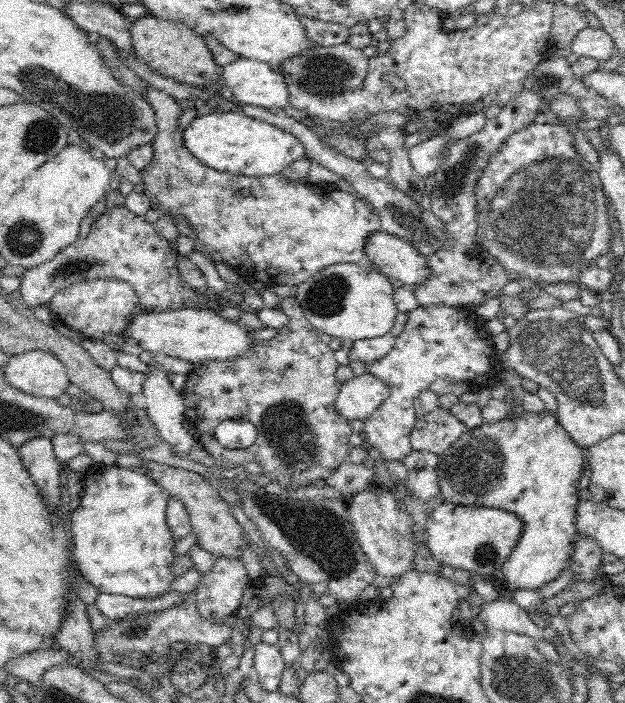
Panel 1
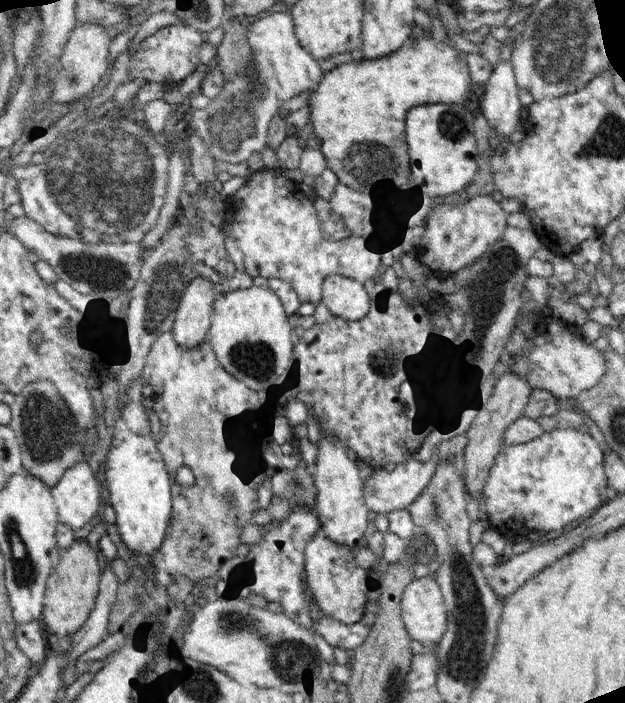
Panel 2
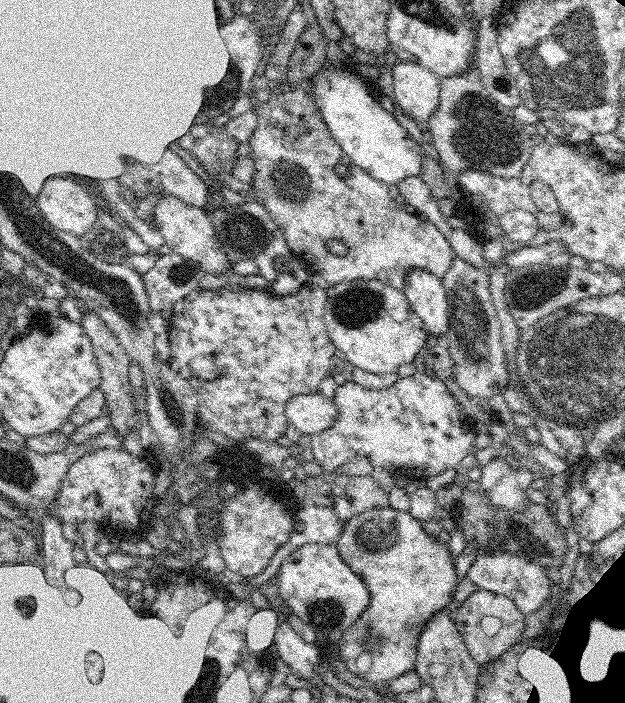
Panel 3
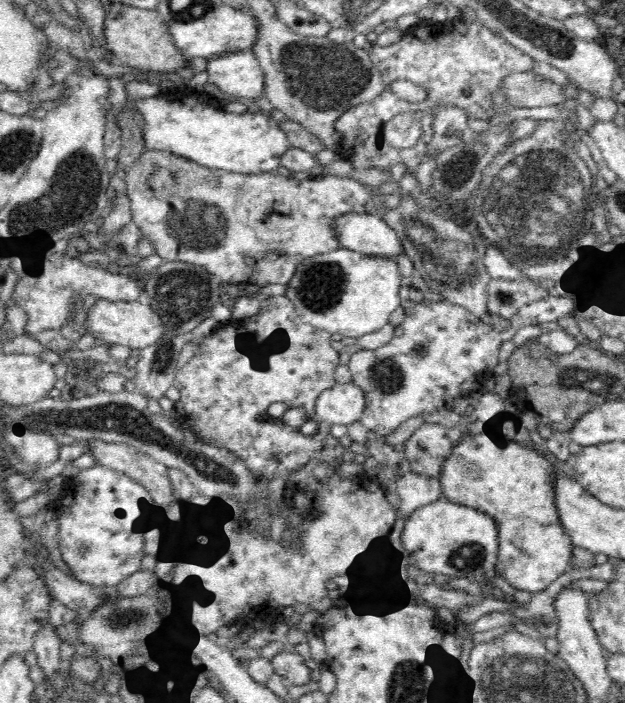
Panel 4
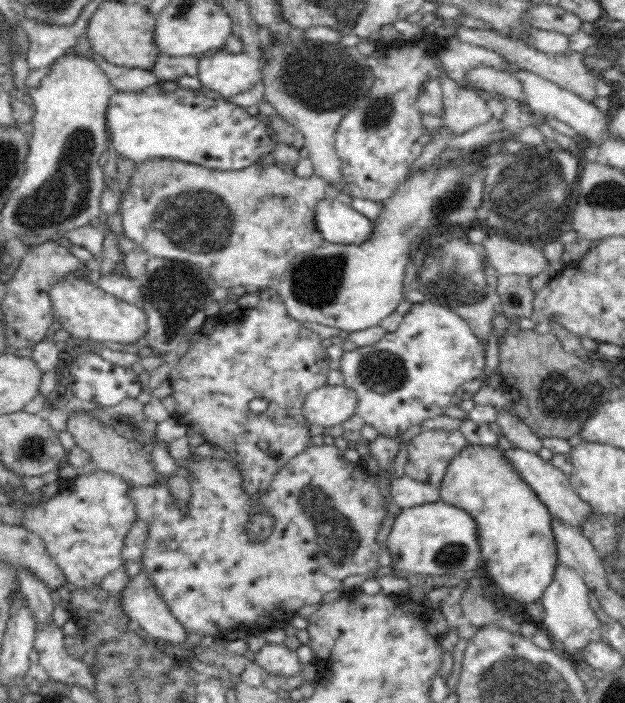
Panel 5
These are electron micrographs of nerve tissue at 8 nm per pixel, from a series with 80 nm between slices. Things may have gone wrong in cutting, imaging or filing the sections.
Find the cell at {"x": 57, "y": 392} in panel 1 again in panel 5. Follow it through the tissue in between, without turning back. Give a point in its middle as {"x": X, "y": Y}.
{"x": 7, "y": 383}

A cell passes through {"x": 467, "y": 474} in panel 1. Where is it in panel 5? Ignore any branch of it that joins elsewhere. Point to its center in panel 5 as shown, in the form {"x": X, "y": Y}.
{"x": 517, "y": 544}

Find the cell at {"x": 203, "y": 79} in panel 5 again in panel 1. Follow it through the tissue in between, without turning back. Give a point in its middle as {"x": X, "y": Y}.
{"x": 257, "y": 84}

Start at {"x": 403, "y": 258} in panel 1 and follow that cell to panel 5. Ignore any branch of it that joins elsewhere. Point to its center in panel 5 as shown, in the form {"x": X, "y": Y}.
{"x": 338, "y": 223}

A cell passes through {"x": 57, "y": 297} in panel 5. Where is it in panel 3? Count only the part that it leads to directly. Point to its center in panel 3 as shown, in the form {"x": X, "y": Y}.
{"x": 189, "y": 232}

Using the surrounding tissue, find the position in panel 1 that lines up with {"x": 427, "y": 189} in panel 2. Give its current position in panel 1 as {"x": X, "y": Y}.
{"x": 430, "y": 512}

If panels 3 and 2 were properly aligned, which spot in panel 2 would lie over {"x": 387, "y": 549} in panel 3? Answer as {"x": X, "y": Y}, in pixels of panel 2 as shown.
{"x": 368, "y": 148}

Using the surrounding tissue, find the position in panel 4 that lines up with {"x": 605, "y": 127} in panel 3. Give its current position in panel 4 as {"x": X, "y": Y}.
{"x": 420, "y": 0}

